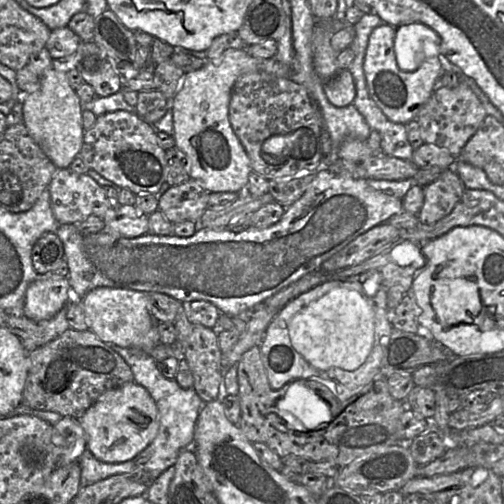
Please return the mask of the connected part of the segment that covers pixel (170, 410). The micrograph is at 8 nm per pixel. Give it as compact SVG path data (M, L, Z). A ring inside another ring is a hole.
M114 343L107 344L127 362L132 370L134 381L146 388L154 399L158 410L159 429L154 440L143 451L125 462L102 462L86 448L78 462L81 468L81 487L115 474L132 474L135 470L146 471L152 482L163 471L176 463L178 455L183 449L192 448L196 422L204 403L194 388L184 389L175 379L164 377L157 362L148 353L139 348L123 348Z

